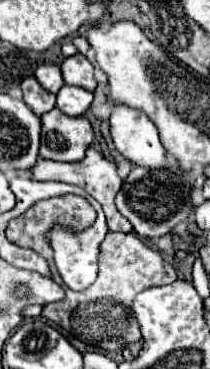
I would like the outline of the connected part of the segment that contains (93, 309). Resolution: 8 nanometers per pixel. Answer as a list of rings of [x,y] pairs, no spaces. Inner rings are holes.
[[[123,232],[109,234],[100,244],[97,280],[91,284],[91,288],[75,292],[63,286],[65,298],[61,302],[43,306],[41,316],[55,322],[73,336],[79,336],[89,346],[99,346],[109,352],[121,350],[141,340],[137,320],[129,310],[137,292],[151,286],[171,284],[175,280],[177,280],[175,268],[163,260],[161,252],[149,248],[141,238]]]

